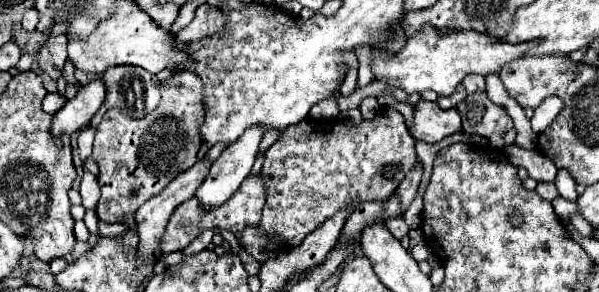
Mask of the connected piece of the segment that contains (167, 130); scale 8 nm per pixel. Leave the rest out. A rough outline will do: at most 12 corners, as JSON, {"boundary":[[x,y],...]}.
{"boundary":[[184,70],[144,118],[110,108],[92,156],[96,214],[122,222],[202,146],[204,88]]}

